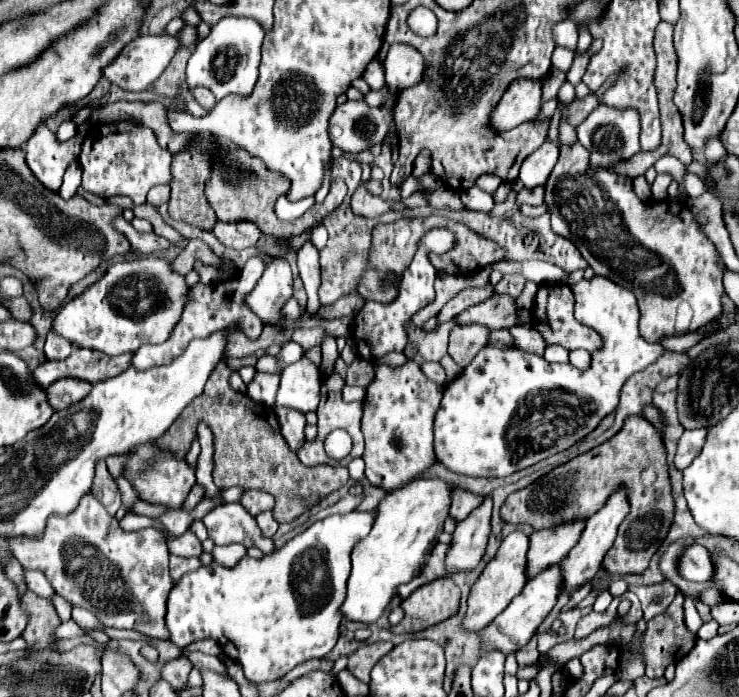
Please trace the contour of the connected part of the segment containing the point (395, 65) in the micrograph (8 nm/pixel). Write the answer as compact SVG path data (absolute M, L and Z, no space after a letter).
M393 44L387 54L387 86L391 92L401 92L423 80L423 56L405 44Z

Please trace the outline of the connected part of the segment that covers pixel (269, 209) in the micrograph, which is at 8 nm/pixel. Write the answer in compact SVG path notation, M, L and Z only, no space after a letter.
M217 146L211 154L211 176L205 184L205 196L207 202L211 204L211 208L215 210L217 218L221 222L237 222L237 220L247 220L259 226L259 230L263 234L271 234L271 236L295 236L301 234L309 228L313 228L315 224L321 224L321 220L333 212L345 198L347 194L347 186L343 178L335 178L331 182L331 190L325 198L323 204L317 204L313 208L313 212L319 218L299 218L295 222L283 222L275 216L275 200L287 192L289 188L289 178L281 176L279 172L269 170L265 164L261 164L261 160L257 160L255 156L249 156L249 152L245 152L243 148L227 148L227 146Z

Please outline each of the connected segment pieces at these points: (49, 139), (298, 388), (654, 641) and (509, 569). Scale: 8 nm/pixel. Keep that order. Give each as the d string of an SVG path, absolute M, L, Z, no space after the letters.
M41 124L25 144L25 160L45 188L59 192L67 166L79 156L81 142L83 138L79 134L67 142L59 142L47 124Z
M303 356L299 362L283 370L277 392L277 404L297 408L303 414L315 412L319 404L321 380L323 376L319 372L319 366Z
M682 592L676 594L671 606L663 614L651 618L647 624L647 632L643 634L643 642L641 642L641 654L643 654L645 664L647 664L647 670L645 670L647 678L661 678L669 664L679 662L695 646L697 638L695 638L695 634L691 634L685 628L685 622L683 622L684 599Z
M519 530L511 532L501 542L497 556L487 564L487 568L483 570L483 574L479 576L479 580L471 588L471 594L469 594L469 600L467 600L469 608L467 608L467 616L463 620L465 630L485 628L485 624L493 622L497 618L497 614L501 614L511 604L511 600L521 592L521 588L525 588L525 584L527 584L527 574L525 574L527 550L529 550L529 536L525 536Z

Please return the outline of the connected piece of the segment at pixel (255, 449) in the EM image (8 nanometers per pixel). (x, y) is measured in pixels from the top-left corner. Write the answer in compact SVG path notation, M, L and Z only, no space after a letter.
M360 294L346 295L333 305L321 308L317 314L311 315L307 310L304 310L303 314L292 321L291 326L285 330L265 326L257 340L249 340L241 330L239 332L233 330L233 334L229 334L229 344L227 344L229 352L217 364L217 368L211 372L211 376L205 384L205 392L193 404L189 404L189 408L185 408L185 412L181 412L181 416L173 422L173 428L169 428L169 432L165 432L165 436L161 436L161 440L157 440L157 444L161 448L173 452L175 456L183 458L189 450L191 440L195 438L195 428L197 428L199 420L205 420L209 424L209 428L213 430L213 436L215 436L213 480L215 480L217 488L241 486L241 488L265 490L275 498L275 508L273 508L275 520L277 522L293 522L305 510L313 508L319 500L323 500L327 494L345 486L349 482L349 472L347 472L347 468L341 468L341 466L333 468L327 464L321 464L315 468L303 466L299 462L299 458L291 452L289 444L285 444L285 438L279 432L279 422L277 422L275 412L269 410L267 406L253 402L247 394L235 392L229 386L231 370L227 368L227 359L243 358L274 344L283 345L290 341L295 324L308 319L331 320L341 317L354 317L364 304L365 300Z

